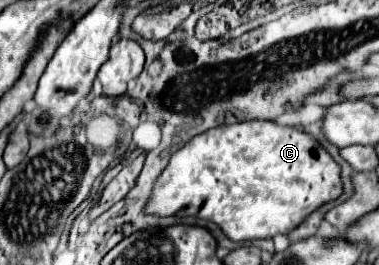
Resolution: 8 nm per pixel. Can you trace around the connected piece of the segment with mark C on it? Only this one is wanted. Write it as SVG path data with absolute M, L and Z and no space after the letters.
M243 121L209 129L181 147L171 157L161 177L157 177L143 213L157 217L173 215L179 219L195 217L199 221L215 223L231 241L253 241L291 231L311 211L339 195L339 165L313 137L295 127L277 125L273 121Z

